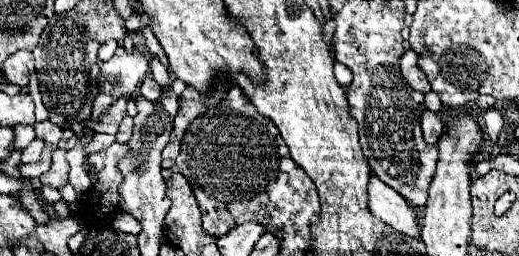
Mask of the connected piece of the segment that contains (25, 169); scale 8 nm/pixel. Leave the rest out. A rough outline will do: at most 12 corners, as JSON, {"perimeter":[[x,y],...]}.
{"perimeter":[[45,145],[42,159],[35,164],[20,163],[22,177],[39,178],[52,164],[56,148]]}

